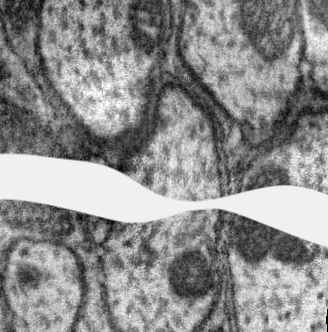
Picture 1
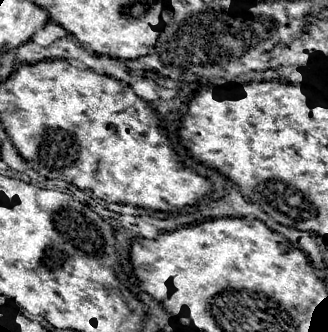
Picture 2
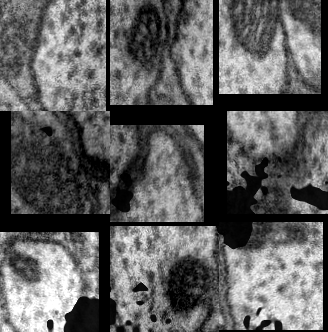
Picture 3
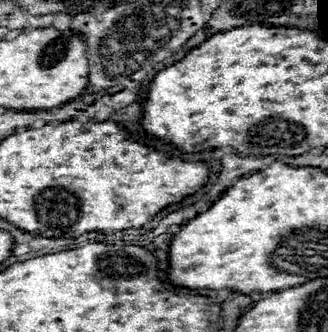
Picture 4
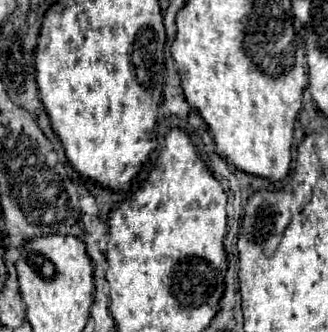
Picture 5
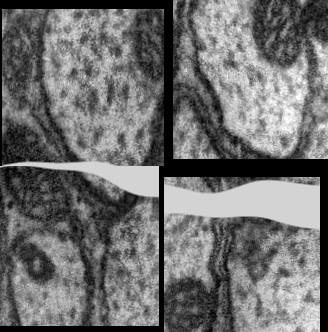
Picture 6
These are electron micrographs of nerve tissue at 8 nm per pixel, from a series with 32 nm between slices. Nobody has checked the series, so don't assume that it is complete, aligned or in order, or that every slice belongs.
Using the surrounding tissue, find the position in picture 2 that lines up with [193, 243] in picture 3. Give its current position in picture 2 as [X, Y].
[86, 166]

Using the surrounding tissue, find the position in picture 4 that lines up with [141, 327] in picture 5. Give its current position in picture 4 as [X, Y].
[1, 167]

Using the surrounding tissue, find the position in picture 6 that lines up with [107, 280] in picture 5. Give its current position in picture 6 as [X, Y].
[103, 287]

